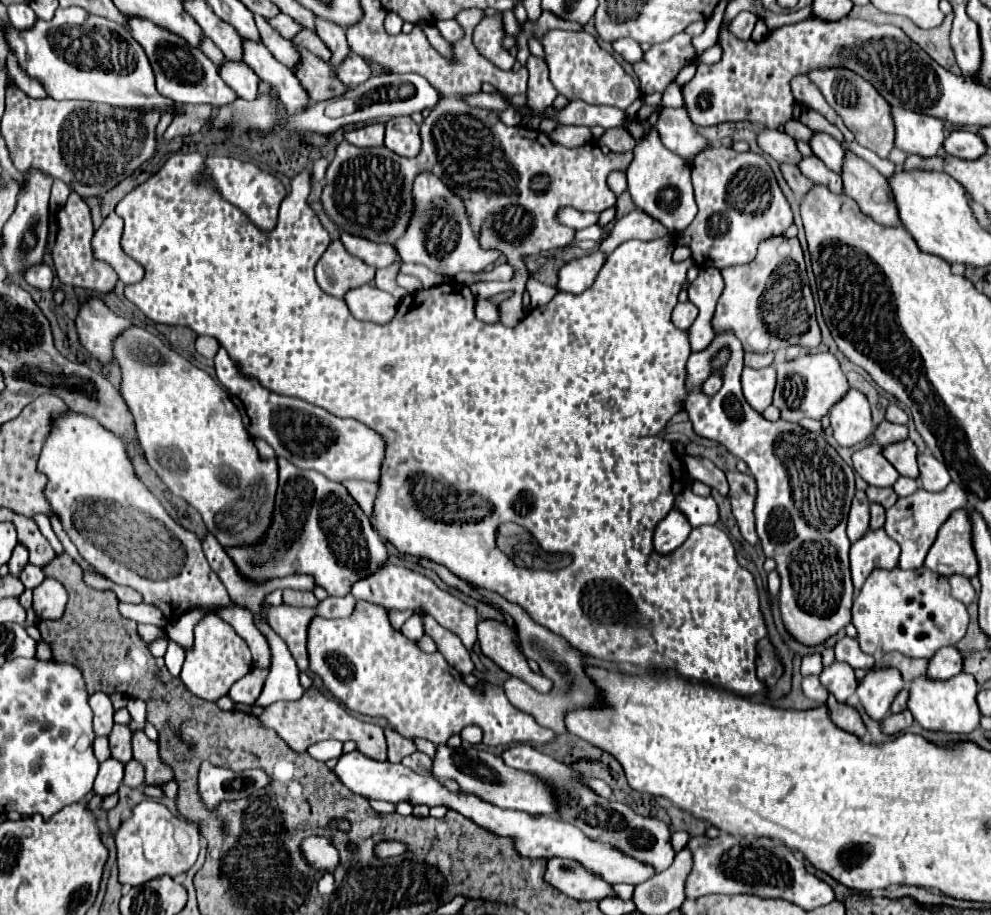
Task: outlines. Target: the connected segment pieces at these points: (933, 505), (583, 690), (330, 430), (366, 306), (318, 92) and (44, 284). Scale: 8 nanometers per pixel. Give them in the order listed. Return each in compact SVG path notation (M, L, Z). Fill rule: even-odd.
M949 485L941 493L929 493L925 489L919 489L913 493L913 497L901 497L897 499L897 505L887 511L887 523L885 531L887 535L901 545L901 559L899 567L901 569L919 569L925 561L927 551L931 549L939 527L949 519L949 515L957 509L963 509L967 505L965 491L959 485Z
M477 589L481 595L489 597L493 603L497 603L501 609L505 609L517 625L519 637L521 637L521 645L523 645L523 655L527 659L533 659L539 663L541 673L545 677L549 677L555 687L553 691L549 691L547 695L539 695L539 723L547 729L553 729L557 735L565 733L565 713L575 709L575 707L593 707L599 703L599 689L589 681L589 677L585 675L585 661L581 659L581 653L577 649L573 649L563 637L557 637L555 633L551 633L549 629L537 625L519 605L513 605L509 601L505 601L503 597Z
M219 347L215 355L215 373L221 385L227 389L231 401L241 409L243 425L253 439L265 439L277 453L285 457L299 469L315 469L331 481L345 479L365 479L377 481L381 471L381 455L385 453L385 443L369 427L353 419L339 419L317 405L309 405L303 399L277 395L257 381L243 377L229 361L227 351Z
M372 284L361 285L355 289L349 289L343 299L349 307L349 311L357 317L357 319L365 319L365 321L374 322L376 324L386 324L387 317L383 315L385 311L379 311L381 299L383 303L389 299L389 293L377 289Z
M293 45L293 47L295 47L297 53L299 53L299 61L297 61L293 73L295 73L295 77L301 81L303 89L309 93L311 101L317 103L317 101L323 101L323 99L329 99L329 97L339 97L341 93L345 93L345 89L349 89L349 87L343 87L341 81L337 81L337 77L333 77L333 71L331 71L331 65L329 65L329 63L325 63L325 61L319 59L317 55L309 53L309 51L307 51L305 47L301 47L301 45Z
M39 263L39 265L33 265L33 267L29 267L29 269L25 269L25 273L23 273L23 279L29 283L29 285L33 285L33 287L37 287L37 289L51 289L51 285L53 285L53 269L51 269L51 265L49 263Z

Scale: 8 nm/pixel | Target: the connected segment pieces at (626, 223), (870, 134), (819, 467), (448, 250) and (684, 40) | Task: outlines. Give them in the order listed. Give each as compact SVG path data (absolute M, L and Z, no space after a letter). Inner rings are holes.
M635 209L629 215L625 215L619 221L615 221L615 227L607 235L607 239L603 239L603 243L601 243L599 249L605 255L609 255L615 247L619 247L621 243L625 243L629 239L653 241L653 239L665 237L667 233L669 231L657 219L653 219L647 213L641 213L639 209Z
M827 67L827 69L813 69L807 73L809 79L821 89L827 103L837 111L837 115L843 119L849 131L853 131L855 141L873 153L877 153L881 159L887 159L893 149L893 119L891 119L891 105L877 93L877 89L865 81L861 75L853 73L845 67Z
M723 333L721 337L715 337L713 343L701 351L693 353L687 361L687 389L689 397L685 403L685 411L689 415L689 421L693 423L693 431L699 437L711 439L721 443L729 453L733 453L737 459L743 459L751 471L751 475L757 481L757 499L755 499L755 523L757 523L757 535L763 547L765 557L771 557L777 561L777 573L781 577L781 593L779 593L779 609L783 617L783 625L787 633L807 647L817 647L825 643L829 637L837 635L845 625L851 623L851 599L853 599L853 583L851 583L851 571L849 571L849 539L845 535L847 525L847 513L851 507L851 499L855 495L855 483L853 483L853 469L839 457L839 453L825 441L823 435L809 433L797 423L787 421L767 421L761 413L751 409L751 405L745 401L741 393L741 371L743 371L743 349L741 343L733 337L733 333ZM729 349L731 357L721 367L721 379L723 387L717 395L707 397L701 393L701 383L713 373L711 361L721 351ZM779 451L797 451L799 459L799 471L807 471L807 491L801 489L801 493L795 493L791 485L791 475L785 463L779 457ZM801 451L809 451L809 459L801 459Z
M419 173L413 181L413 215L403 237L397 239L397 251L405 263L421 263L445 277L459 271L483 271L501 255L497 249L483 249L479 245L465 203L433 173Z
M677 33L665 43L653 45L643 53L643 59L633 63L633 71L639 77L641 91L645 95L655 91L665 91L665 87L675 81L679 71L695 59L695 49L687 33Z

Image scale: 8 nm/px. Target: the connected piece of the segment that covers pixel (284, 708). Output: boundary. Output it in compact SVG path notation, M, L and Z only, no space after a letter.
M315 687L307 689L303 693L303 697L299 701L289 701L289 703L273 703L269 707L265 707L265 711L259 717L265 727L271 727L277 731L277 735L297 753L307 751L309 745L323 741L323 739L339 739L339 741L355 741L357 743L357 751L363 753L365 757L387 757L387 743L385 743L385 735L383 729L379 725L373 723L365 723L359 721L353 715L347 715L347 711L327 699L321 691L317 691Z

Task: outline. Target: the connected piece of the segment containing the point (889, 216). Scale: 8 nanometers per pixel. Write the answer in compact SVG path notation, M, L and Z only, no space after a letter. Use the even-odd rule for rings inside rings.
M847 153L841 167L841 179L843 193L851 197L865 215L881 225L899 225L891 189L875 167L871 167L861 157Z

